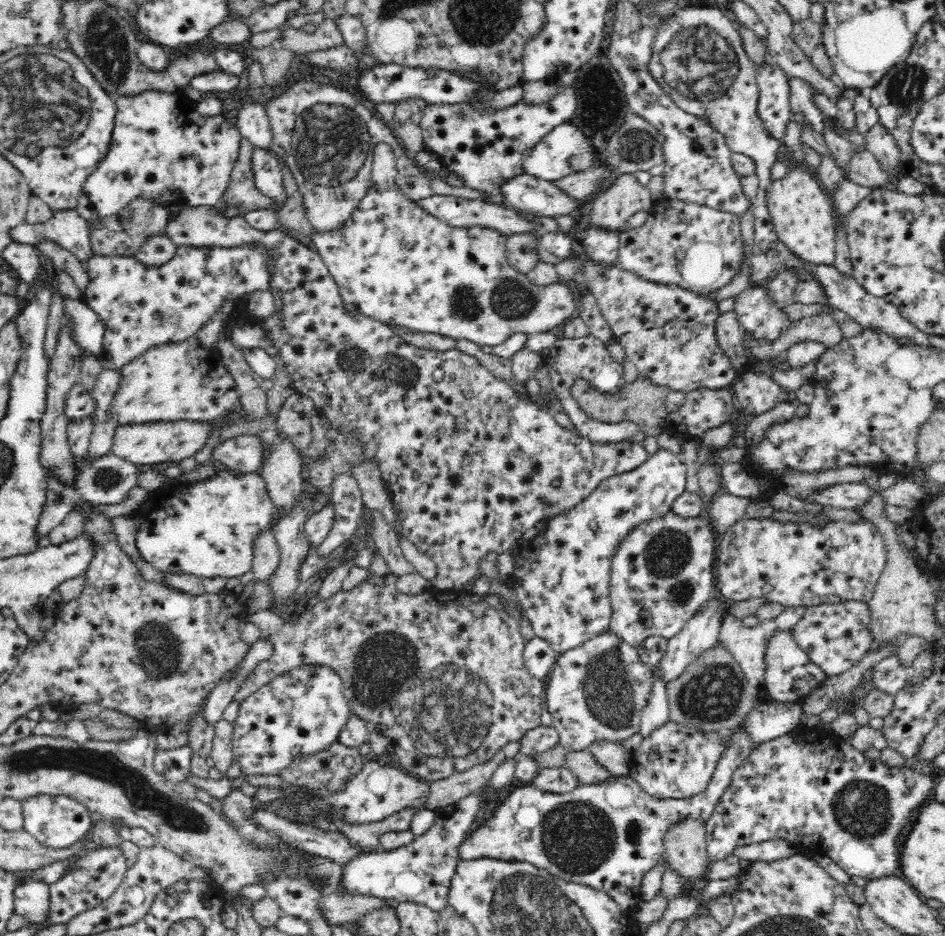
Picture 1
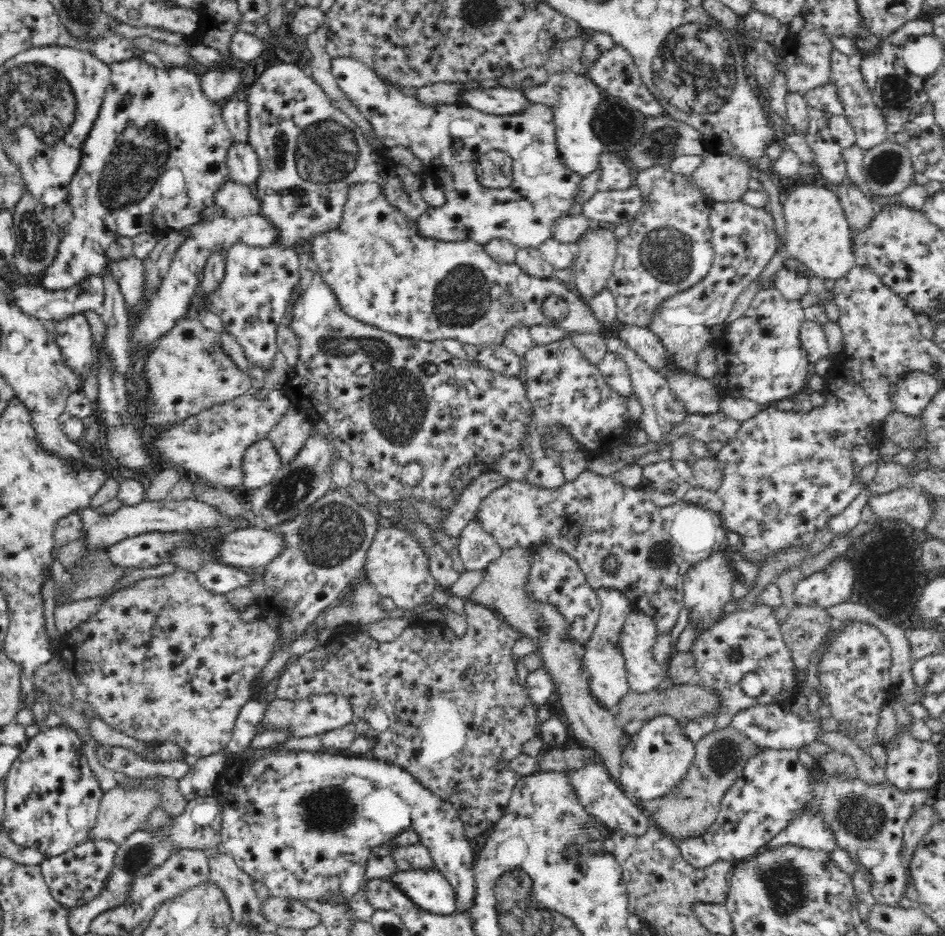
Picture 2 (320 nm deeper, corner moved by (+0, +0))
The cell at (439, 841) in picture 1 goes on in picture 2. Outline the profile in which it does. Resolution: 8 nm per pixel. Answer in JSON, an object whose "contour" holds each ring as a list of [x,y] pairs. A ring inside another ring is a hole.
{"contour":[[[436,868],[400,871],[389,879],[422,910],[437,915],[449,915],[457,910],[456,893]]]}

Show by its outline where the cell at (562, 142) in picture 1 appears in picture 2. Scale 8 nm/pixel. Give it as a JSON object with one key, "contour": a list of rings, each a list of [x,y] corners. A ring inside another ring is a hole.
{"contour":[[[566,68],[548,76],[544,84],[526,87],[522,91],[530,102],[552,109],[557,145],[564,166],[584,177],[594,172],[599,167],[600,155],[606,152],[604,144],[593,128],[598,108],[603,104],[603,95],[598,90],[598,85],[584,74],[576,74],[570,68]]]}

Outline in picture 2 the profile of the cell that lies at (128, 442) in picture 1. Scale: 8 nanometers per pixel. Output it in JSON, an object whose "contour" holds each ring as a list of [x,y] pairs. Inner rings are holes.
{"contour":[[[252,386],[235,399],[174,423],[167,432],[151,441],[149,450],[158,460],[167,460],[172,462],[172,465],[181,466],[191,472],[191,475],[203,478],[220,488],[242,488],[243,462],[247,448],[259,440],[266,439],[290,405],[290,400],[282,390]]]}

